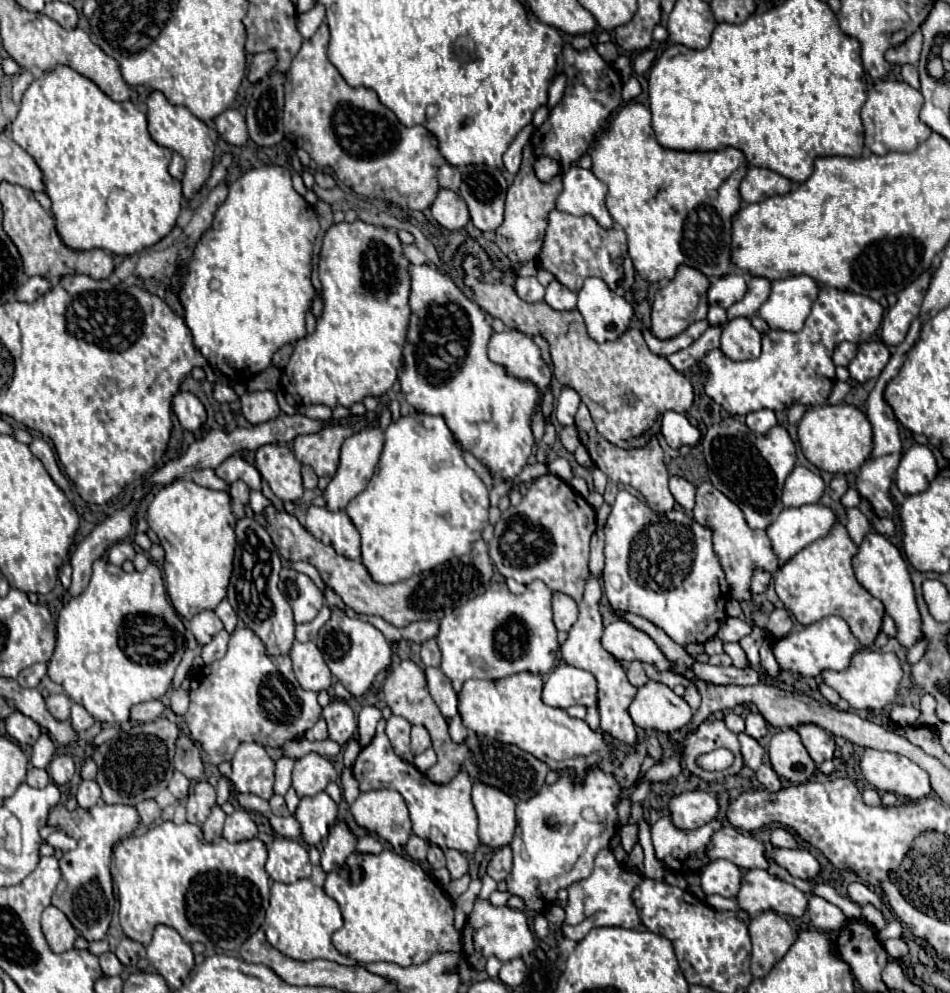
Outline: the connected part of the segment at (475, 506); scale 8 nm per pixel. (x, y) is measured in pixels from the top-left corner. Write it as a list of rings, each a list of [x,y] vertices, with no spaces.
[[[410,413],[400,417],[384,433],[384,451],[368,487],[356,495],[346,513],[362,537],[362,563],[376,583],[400,583],[422,571],[430,571],[454,557],[466,555],[488,525],[488,489],[464,463],[452,431],[442,417]]]

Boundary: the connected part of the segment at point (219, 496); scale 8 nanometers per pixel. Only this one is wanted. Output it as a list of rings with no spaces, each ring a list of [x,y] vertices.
[[[176,479],[154,493],[146,521],[166,551],[166,591],[174,609],[186,621],[202,609],[216,609],[226,597],[236,547],[236,535],[230,525],[236,521],[230,511],[230,495],[200,487],[188,479]]]

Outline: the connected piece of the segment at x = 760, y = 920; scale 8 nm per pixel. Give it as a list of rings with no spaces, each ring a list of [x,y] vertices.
[[[774,911],[754,915],[748,923],[748,931],[752,937],[750,971],[754,977],[764,977],[770,973],[774,963],[780,961],[796,941],[788,921]]]

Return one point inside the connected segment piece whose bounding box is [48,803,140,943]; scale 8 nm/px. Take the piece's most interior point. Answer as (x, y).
(84, 894)

